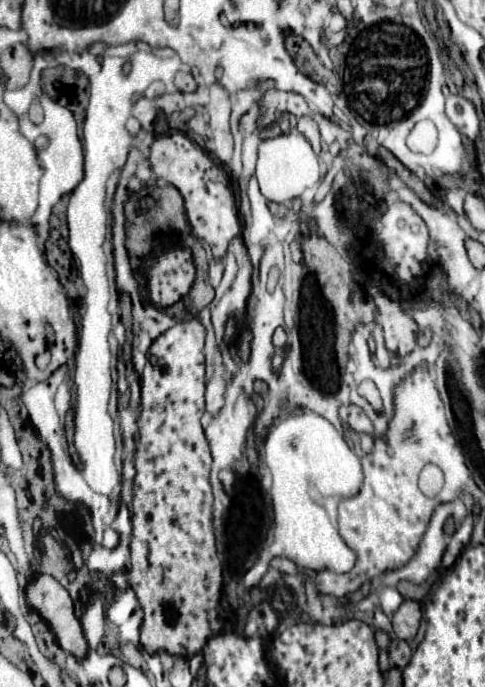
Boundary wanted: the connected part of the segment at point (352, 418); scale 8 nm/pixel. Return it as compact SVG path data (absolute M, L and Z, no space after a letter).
M349 405L349 407L341 407L339 409L339 415L343 419L343 423L347 423L353 431L359 431L359 433L367 433L367 435L373 435L373 425L369 421L369 417L365 415L365 411L361 407L355 407L355 405Z

